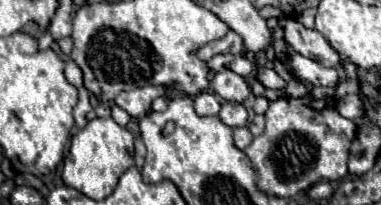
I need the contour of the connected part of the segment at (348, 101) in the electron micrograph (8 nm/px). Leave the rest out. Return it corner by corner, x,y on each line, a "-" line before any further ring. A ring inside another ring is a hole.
345,95
343,99
337,101
337,111
345,119
357,119
365,111
365,105
359,95

